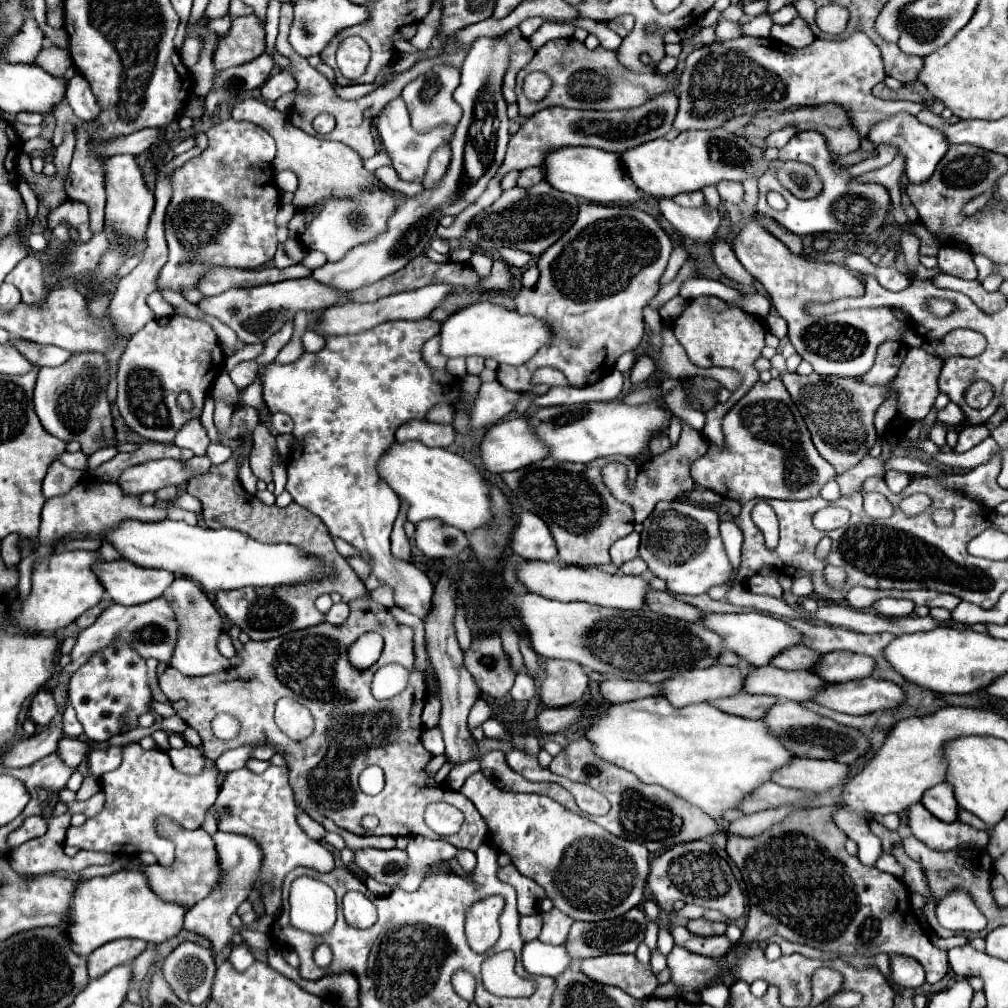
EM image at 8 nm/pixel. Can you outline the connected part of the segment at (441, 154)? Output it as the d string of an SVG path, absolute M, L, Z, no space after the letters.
M448 146L438 148L438 150L432 154L432 160L430 160L430 164L428 164L428 172L426 172L424 182L422 182L426 190L434 188L434 186L442 180L444 172L448 170L448 164L450 164L450 148L448 148Z

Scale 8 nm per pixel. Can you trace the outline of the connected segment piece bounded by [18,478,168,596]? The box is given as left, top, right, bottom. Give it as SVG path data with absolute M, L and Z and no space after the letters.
M82 478L70 492L46 500L46 504L42 508L42 524L40 524L40 536L38 536L40 548L34 554L30 554L28 558L22 558L18 564L20 596L24 596L24 592L28 592L28 588L30 588L30 578L32 578L30 574L32 574L32 564L34 564L36 556L40 556L40 552L50 552L52 544L56 540L62 540L66 534L84 532L84 534L98 536L98 534L104 534L108 528L114 528L116 524L120 524L120 520L132 518L132 520L144 520L144 522L157 522L165 520L167 513L166 507L144 506L140 501L140 496L122 492L122 488L118 484L100 482L96 478Z

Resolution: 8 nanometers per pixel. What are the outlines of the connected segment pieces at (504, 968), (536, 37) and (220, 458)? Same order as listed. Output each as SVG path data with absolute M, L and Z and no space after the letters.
M514 954L486 956L482 962L482 978L488 982L486 990L496 996L530 996L536 990L536 982L516 976Z
M546 23L543 24L528 40L532 48L538 50L553 39L572 38L576 30L572 24Z
M210 444L208 452L206 452L206 456L212 460L212 464L226 462L230 458L230 454L232 454L232 450L228 446L224 446L224 444Z

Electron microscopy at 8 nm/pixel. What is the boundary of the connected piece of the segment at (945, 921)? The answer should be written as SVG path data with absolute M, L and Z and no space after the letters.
M952 888L944 898L936 902L938 922L948 930L980 932L986 926L986 918L964 888Z

